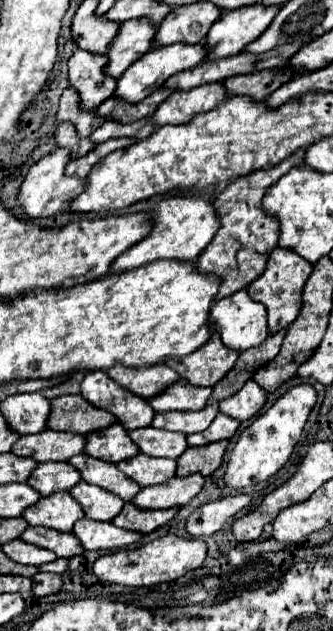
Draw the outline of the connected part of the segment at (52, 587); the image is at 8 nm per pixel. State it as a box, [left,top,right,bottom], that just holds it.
[32,572,62,598]

